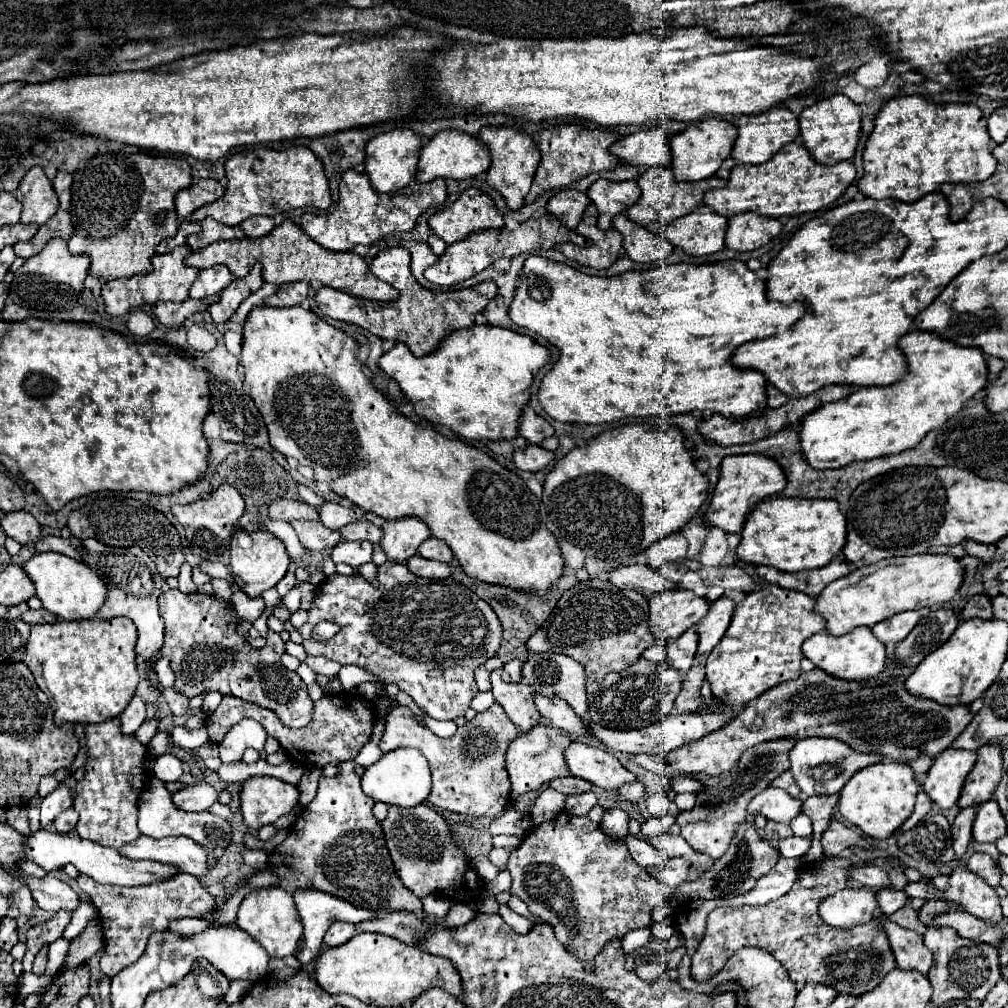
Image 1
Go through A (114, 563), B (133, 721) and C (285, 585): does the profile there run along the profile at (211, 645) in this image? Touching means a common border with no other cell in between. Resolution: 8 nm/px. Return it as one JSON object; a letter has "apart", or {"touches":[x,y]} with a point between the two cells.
{"A":{"touches":[162,620]},"B":"apart","C":"apart"}

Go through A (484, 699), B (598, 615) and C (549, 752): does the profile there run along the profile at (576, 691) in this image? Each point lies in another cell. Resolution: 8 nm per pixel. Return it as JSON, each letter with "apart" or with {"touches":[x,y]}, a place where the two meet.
{"A":"apart","B":{"touches":[572,658]},"C":"apart"}

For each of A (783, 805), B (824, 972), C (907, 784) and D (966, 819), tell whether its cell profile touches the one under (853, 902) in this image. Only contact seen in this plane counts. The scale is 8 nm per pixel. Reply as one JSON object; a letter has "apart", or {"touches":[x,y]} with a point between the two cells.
{"A":"apart","B":{"touches":[829,924]},"C":"apart","D":"apart"}

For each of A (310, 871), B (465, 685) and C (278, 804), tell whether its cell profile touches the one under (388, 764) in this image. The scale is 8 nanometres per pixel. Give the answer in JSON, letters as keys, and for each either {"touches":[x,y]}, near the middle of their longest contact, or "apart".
{"A":{"touches":[364,791]},"B":"apart","C":"apart"}

